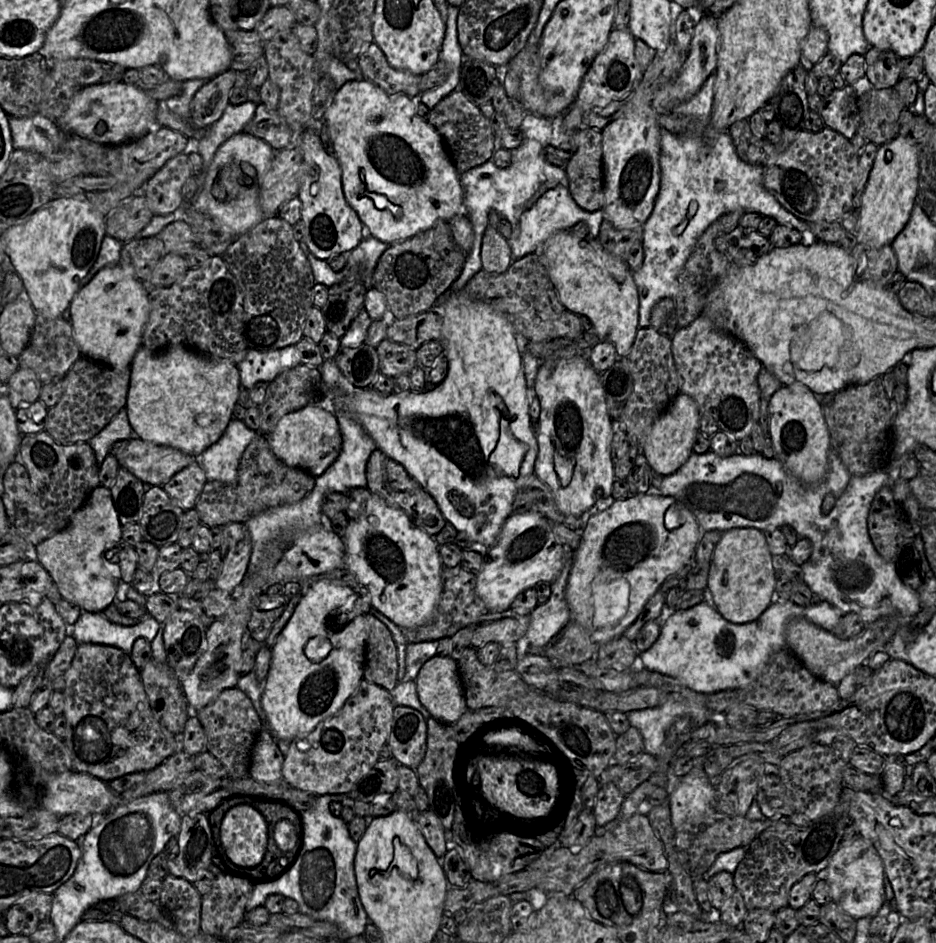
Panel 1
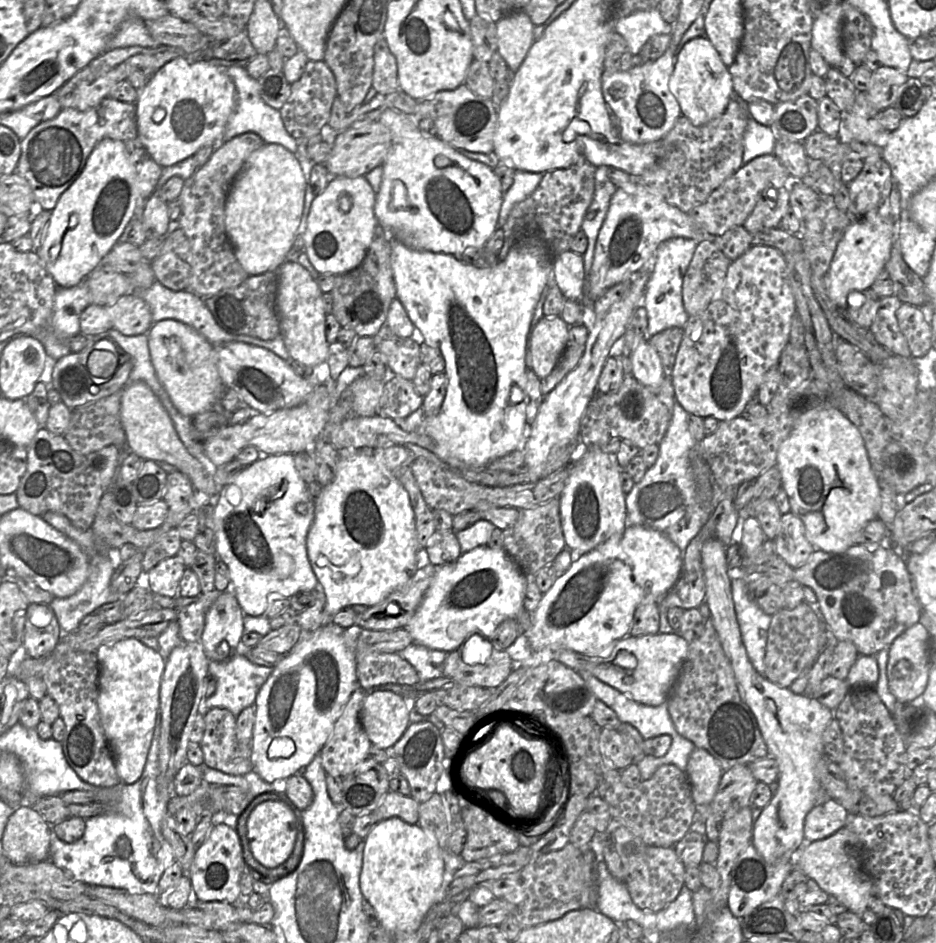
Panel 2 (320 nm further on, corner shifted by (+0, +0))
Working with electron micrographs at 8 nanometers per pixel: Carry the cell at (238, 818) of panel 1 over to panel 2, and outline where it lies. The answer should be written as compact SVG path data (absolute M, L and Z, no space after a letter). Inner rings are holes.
M265 801L256 806L247 820L247 837L254 858L268 869L283 864L292 854L297 837L297 819L284 801Z

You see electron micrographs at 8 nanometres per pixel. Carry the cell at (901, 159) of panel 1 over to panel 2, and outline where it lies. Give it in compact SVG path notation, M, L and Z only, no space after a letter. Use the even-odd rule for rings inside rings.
M889 199L878 209L862 217L853 217L843 238L838 243L835 254L825 275L828 295L839 309L846 309L851 292L871 288L877 275L884 269L890 257L894 236L894 222L891 219Z

